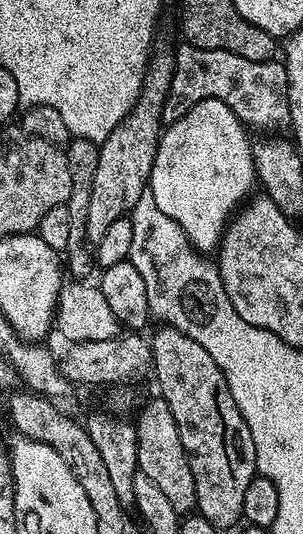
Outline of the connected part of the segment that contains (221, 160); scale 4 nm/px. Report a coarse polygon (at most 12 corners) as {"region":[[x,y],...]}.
{"region":[[220,99],[160,134],[150,202],[200,253],[256,190]]}

